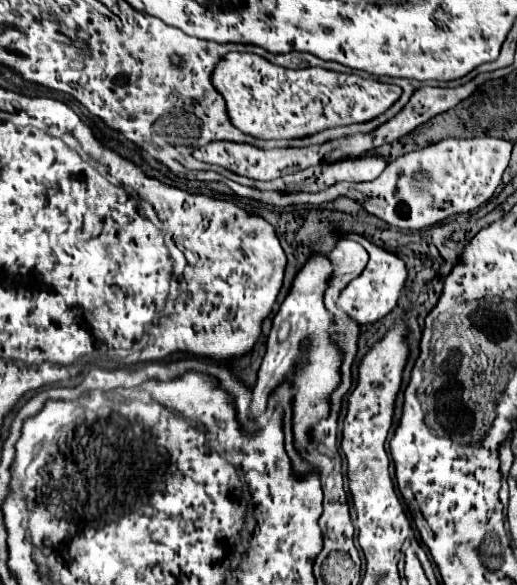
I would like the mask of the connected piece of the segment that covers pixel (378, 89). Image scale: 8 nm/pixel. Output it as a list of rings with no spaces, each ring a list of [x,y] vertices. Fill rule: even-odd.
[[[229,52],[217,64],[219,66],[213,68],[213,86],[217,86],[217,92],[225,98],[229,120],[233,122],[237,130],[253,138],[261,138],[261,140],[305,138],[305,136],[323,132],[327,128],[367,122],[383,114],[393,102],[399,100],[402,94],[399,86],[383,84],[377,80],[367,80],[357,74],[341,74],[341,72],[331,72],[325,68],[303,68],[303,70],[281,68],[257,54],[247,54],[247,52]]]

